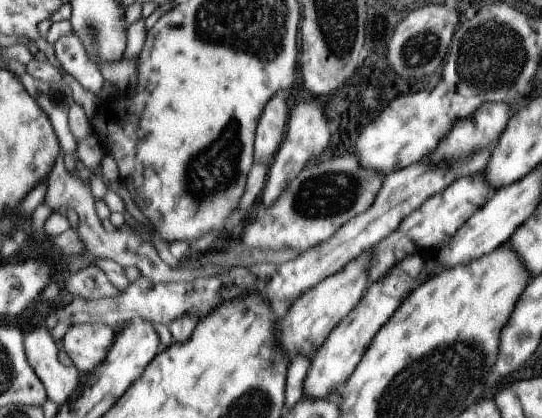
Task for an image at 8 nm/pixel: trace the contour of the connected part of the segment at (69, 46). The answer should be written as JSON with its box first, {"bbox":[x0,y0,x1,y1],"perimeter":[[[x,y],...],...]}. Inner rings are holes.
{"bbox":[52,34,105,96],"perimeter":[[[74,34],[59,36],[52,44],[52,49],[56,61],[68,75],[72,75],[86,91],[95,96],[100,93],[105,79],[96,65],[86,57],[82,44]]]}

